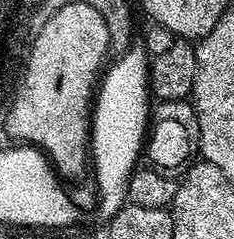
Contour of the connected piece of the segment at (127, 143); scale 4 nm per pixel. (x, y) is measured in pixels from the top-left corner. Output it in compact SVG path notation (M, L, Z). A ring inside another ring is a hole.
M133 38L126 52L101 80L92 111L90 132L90 157L94 177L97 181L98 201L94 210L102 223L112 220L114 215L127 204L129 177L136 168L138 151L143 148L150 119L150 90L148 66L150 58L145 50L143 38Z

